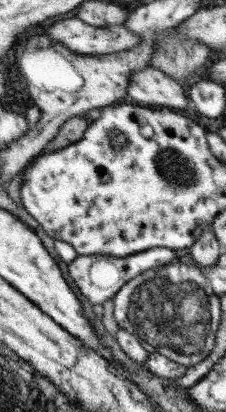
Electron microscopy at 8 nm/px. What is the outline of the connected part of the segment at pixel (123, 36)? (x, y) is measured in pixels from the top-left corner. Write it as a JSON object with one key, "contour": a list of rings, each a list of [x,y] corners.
{"contour":[[[74,16],[69,20],[51,24],[45,30],[45,35],[55,43],[65,46],[65,49],[81,55],[127,51],[129,48],[137,48],[143,38],[125,29],[124,23],[109,28],[98,28],[83,23]]]}

